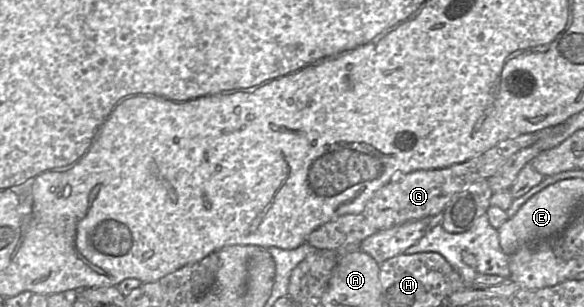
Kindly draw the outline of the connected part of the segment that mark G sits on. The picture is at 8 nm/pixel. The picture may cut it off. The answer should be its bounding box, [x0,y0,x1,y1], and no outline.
[307,133,537,250]

